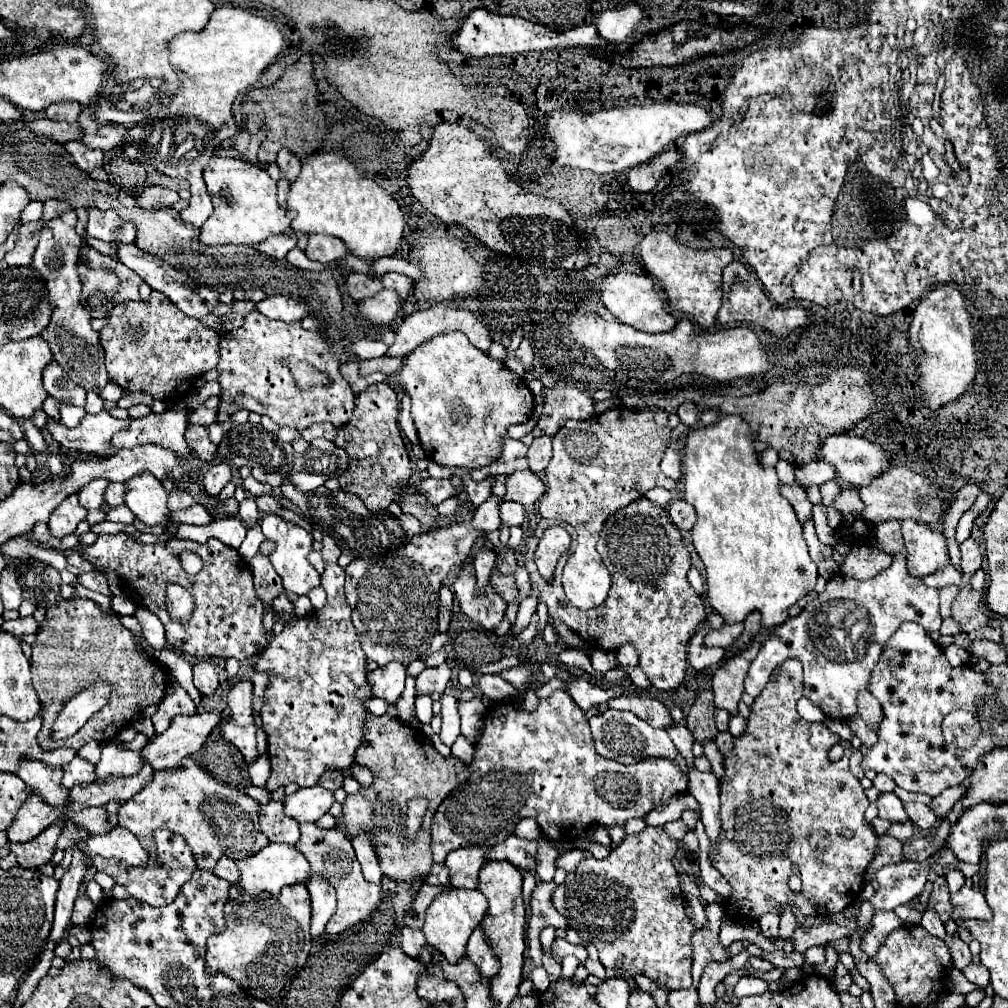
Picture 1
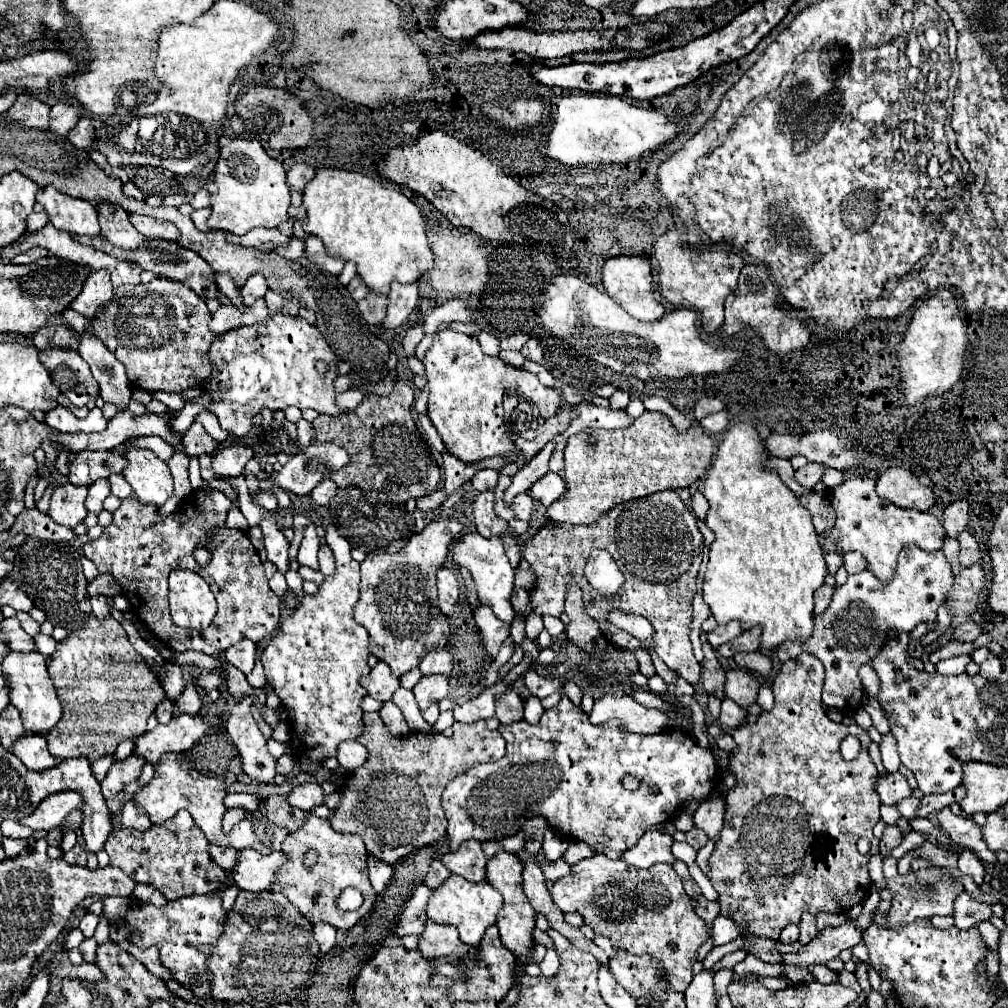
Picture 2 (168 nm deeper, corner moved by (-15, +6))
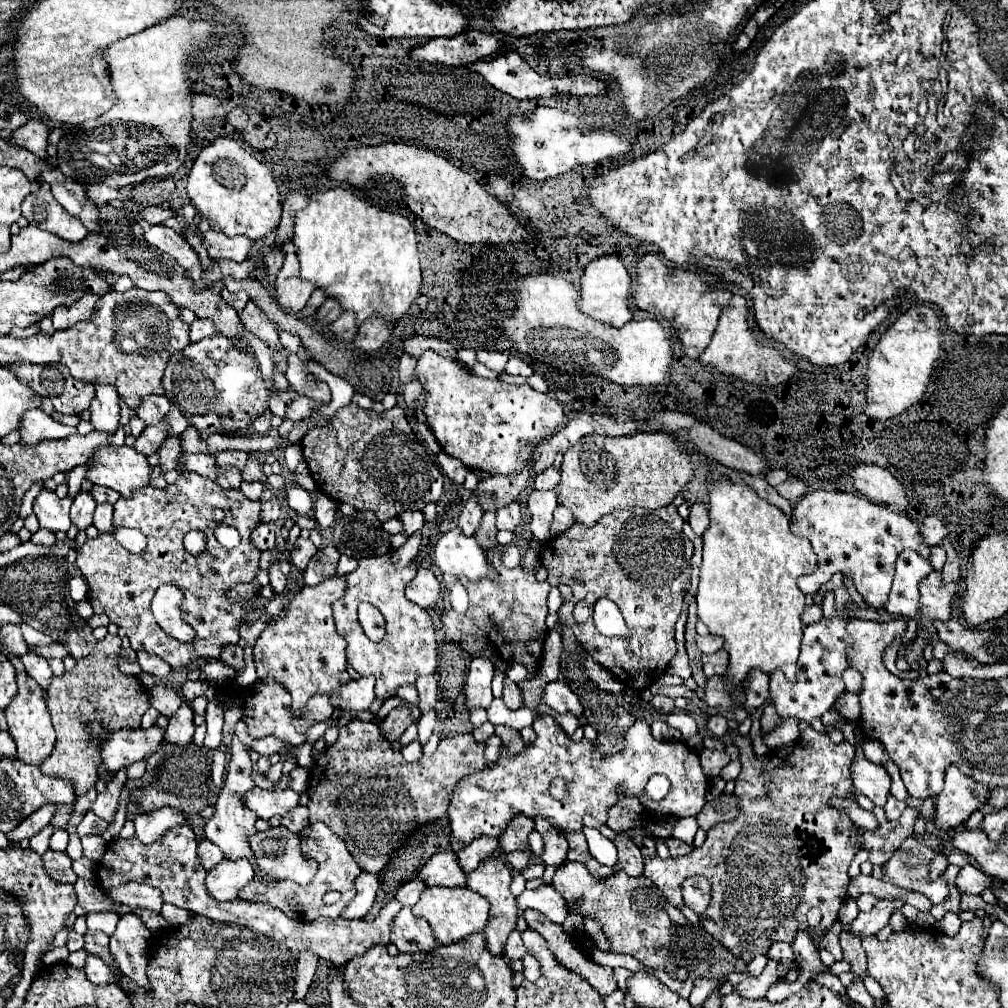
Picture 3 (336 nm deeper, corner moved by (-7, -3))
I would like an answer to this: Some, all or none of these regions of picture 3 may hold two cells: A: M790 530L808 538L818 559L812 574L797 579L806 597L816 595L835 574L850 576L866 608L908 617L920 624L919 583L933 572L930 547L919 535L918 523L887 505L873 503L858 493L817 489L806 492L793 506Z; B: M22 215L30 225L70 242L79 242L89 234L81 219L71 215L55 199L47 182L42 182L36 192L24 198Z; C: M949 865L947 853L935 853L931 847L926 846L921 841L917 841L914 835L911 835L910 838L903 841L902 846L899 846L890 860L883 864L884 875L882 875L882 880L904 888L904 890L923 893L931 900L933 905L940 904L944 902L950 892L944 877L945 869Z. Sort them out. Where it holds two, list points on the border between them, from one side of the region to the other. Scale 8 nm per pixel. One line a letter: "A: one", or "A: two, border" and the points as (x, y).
A: two, border (929, 559), (909, 548), (905, 549), (896, 558), (893, 580), (883, 610)
B: one
C: two, border (936, 853), (927, 864), (927, 879), (933, 881), (940, 875), (943, 876)

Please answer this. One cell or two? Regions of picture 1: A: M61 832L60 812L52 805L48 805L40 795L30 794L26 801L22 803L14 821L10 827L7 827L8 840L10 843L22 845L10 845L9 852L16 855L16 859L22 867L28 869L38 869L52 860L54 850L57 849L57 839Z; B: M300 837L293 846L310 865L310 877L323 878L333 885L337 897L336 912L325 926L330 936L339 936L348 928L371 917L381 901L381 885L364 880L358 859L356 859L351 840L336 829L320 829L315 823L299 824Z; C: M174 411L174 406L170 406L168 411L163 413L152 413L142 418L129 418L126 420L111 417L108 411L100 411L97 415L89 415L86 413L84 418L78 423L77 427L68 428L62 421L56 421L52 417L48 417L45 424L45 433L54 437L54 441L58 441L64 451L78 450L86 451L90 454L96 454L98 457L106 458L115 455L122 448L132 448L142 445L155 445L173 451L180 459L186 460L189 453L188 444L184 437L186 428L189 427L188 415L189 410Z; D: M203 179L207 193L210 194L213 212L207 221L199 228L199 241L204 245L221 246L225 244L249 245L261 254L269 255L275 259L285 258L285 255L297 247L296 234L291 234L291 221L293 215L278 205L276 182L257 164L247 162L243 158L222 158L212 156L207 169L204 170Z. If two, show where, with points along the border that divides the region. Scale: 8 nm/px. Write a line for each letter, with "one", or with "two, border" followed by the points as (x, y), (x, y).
A: two, border (60, 821), (50, 824), (36, 836), (20, 843)
B: one
C: two, border (131, 418), (127, 425), (121, 428), (108, 442), (118, 449)
D: two, border (289, 233), (272, 234), (260, 242), (250, 245)

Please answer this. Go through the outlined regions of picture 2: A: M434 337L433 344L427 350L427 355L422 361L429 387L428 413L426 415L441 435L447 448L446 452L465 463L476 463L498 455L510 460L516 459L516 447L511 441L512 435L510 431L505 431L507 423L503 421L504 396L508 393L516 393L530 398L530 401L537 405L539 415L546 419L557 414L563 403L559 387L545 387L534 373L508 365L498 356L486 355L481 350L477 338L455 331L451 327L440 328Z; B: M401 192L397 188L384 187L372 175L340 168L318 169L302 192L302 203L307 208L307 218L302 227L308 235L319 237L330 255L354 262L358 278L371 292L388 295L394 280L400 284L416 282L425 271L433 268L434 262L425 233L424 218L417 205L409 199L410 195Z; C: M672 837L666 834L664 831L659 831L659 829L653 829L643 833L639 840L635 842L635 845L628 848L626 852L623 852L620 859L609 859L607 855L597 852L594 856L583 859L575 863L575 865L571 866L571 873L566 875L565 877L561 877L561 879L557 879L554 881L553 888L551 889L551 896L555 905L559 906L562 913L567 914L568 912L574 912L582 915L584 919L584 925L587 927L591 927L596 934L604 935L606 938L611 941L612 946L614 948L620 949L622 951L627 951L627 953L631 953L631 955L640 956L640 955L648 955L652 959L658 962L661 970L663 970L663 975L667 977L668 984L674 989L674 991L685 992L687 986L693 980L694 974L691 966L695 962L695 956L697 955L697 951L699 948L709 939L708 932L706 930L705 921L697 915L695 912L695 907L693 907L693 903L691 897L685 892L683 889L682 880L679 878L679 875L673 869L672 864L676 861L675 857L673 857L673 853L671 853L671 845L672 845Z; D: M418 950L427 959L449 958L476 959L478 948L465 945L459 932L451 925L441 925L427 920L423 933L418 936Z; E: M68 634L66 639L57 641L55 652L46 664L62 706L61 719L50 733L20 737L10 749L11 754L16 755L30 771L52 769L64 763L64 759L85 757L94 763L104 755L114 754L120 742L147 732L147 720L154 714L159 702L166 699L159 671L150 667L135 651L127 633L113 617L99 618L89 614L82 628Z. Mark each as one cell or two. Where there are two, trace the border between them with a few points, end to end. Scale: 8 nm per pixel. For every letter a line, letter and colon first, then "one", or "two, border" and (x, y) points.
A: one
B: one
C: two, border (620, 859), (628, 864), (642, 868), (660, 861), (671, 865)
D: one
E: two, border (44, 736), (48, 751), (53, 756), (63, 760)

